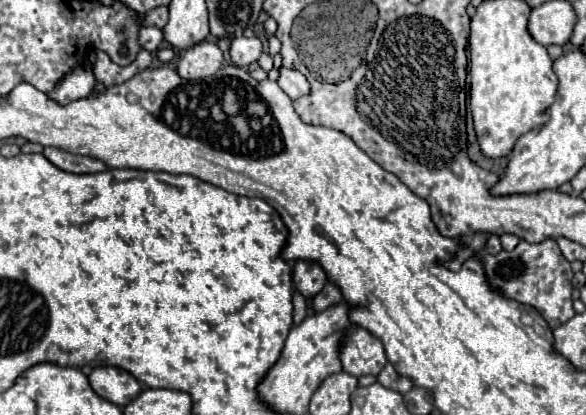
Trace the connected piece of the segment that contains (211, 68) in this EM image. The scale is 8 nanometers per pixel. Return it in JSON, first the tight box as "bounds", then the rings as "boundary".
{"bounds":[177,42,223,80],"boundary":[[[199,42],[181,54],[177,74],[185,80],[213,76],[223,66],[223,52],[215,42]]]}

